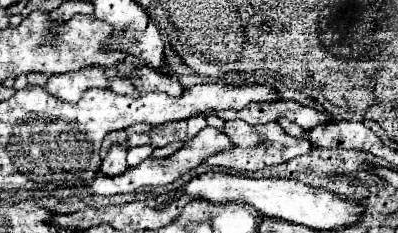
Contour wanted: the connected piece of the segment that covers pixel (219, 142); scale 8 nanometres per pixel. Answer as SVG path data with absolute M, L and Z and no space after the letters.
M206 126L204 130L200 130L192 140L188 140L180 150L176 150L168 158L146 158L138 166L128 168L126 172L122 172L122 176L102 176L102 172L96 172L94 180L86 182L84 186L88 190L92 190L94 194L100 194L100 196L114 196L114 194L120 194L120 192L134 192L136 188L142 188L142 186L166 186L166 184L174 182L178 176L186 174L190 168L202 164L202 160L206 156L210 156L214 152L222 152L226 148L232 148L232 142L220 130Z

